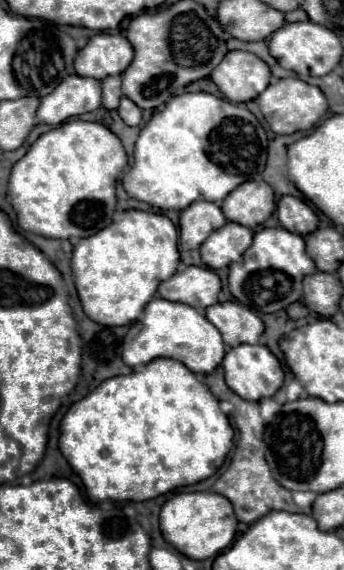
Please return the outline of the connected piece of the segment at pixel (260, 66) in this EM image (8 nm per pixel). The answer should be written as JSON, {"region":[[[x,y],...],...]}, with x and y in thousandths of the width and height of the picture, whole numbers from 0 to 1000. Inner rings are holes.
{"region":[[[666,89],[613,128],[619,146],[677,181],[741,174],[788,139],[782,118],[718,89]]]}

